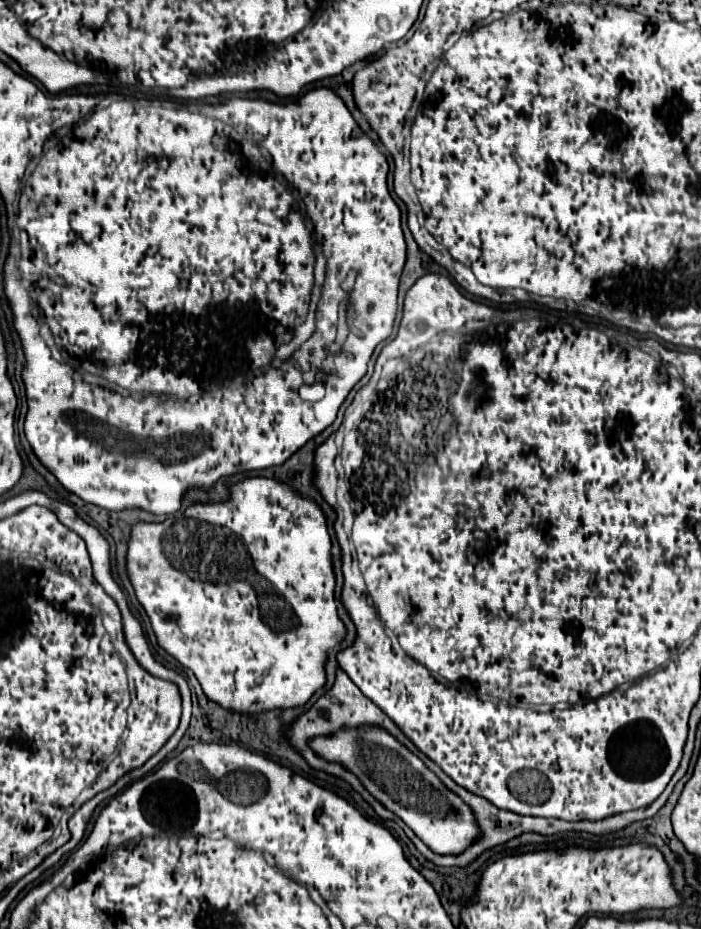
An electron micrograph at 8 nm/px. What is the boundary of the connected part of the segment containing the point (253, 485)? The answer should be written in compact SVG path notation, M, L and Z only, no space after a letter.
M265 477L245 479L233 489L233 499L227 503L197 503L191 505L183 517L197 521L197 531L193 531L193 539L177 539L177 533L171 533L169 525L163 523L137 523L129 537L129 551L127 551L127 571L131 577L133 587L137 589L137 599L147 611L153 631L157 635L157 643L173 655L183 667L189 667L195 677L199 679L205 695L219 703L225 709L233 709L239 713L257 713L257 711L271 711L279 707L297 707L305 705L309 697L325 685L325 659L327 651L333 649L345 637L345 625L341 623L337 609L335 609L335 575L331 565L331 537L327 531L327 519L323 511L311 501L301 499L289 485L277 483Z

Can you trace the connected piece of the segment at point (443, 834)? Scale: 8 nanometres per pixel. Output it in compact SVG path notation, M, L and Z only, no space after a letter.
M339 729L339 733L331 737L313 737L309 745L321 759L339 763L351 771L383 807L403 819L437 855L461 855L469 845L481 839L481 829L471 807L449 791L417 755L385 729L359 729L359 733L355 733L355 729Z

